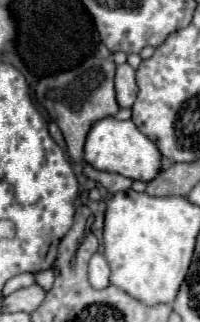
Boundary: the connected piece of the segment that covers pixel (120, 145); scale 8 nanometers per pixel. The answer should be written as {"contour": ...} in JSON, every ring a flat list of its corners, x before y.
{"contour":[[105,117,95,121,85,139,85,161,99,171,119,173,133,181,153,181,161,169,161,153,153,141,149,141,133,121,119,121,115,117]]}

